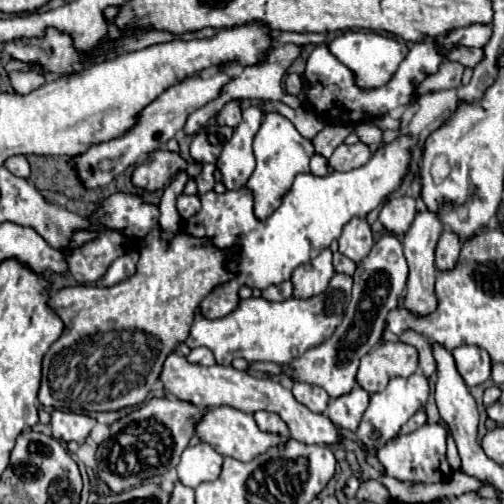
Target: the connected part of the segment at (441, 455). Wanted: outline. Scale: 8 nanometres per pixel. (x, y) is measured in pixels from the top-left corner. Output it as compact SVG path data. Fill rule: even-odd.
M424 424L410 434L400 434L394 440L386 442L378 448L376 456L386 468L386 474L398 480L412 480L412 482L440 482L444 478L440 464L446 464L446 428L440 424ZM410 466L416 466L410 470Z

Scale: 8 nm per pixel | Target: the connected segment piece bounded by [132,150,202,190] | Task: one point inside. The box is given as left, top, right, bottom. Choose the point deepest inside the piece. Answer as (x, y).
(160, 165)

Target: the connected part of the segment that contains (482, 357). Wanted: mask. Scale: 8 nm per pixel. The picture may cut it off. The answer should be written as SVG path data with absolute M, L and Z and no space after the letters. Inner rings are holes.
M458 346L452 350L458 374L468 388L478 386L490 378L490 356L478 346Z

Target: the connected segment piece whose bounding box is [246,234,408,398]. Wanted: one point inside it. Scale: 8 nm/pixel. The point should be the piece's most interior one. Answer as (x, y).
(379, 280)

